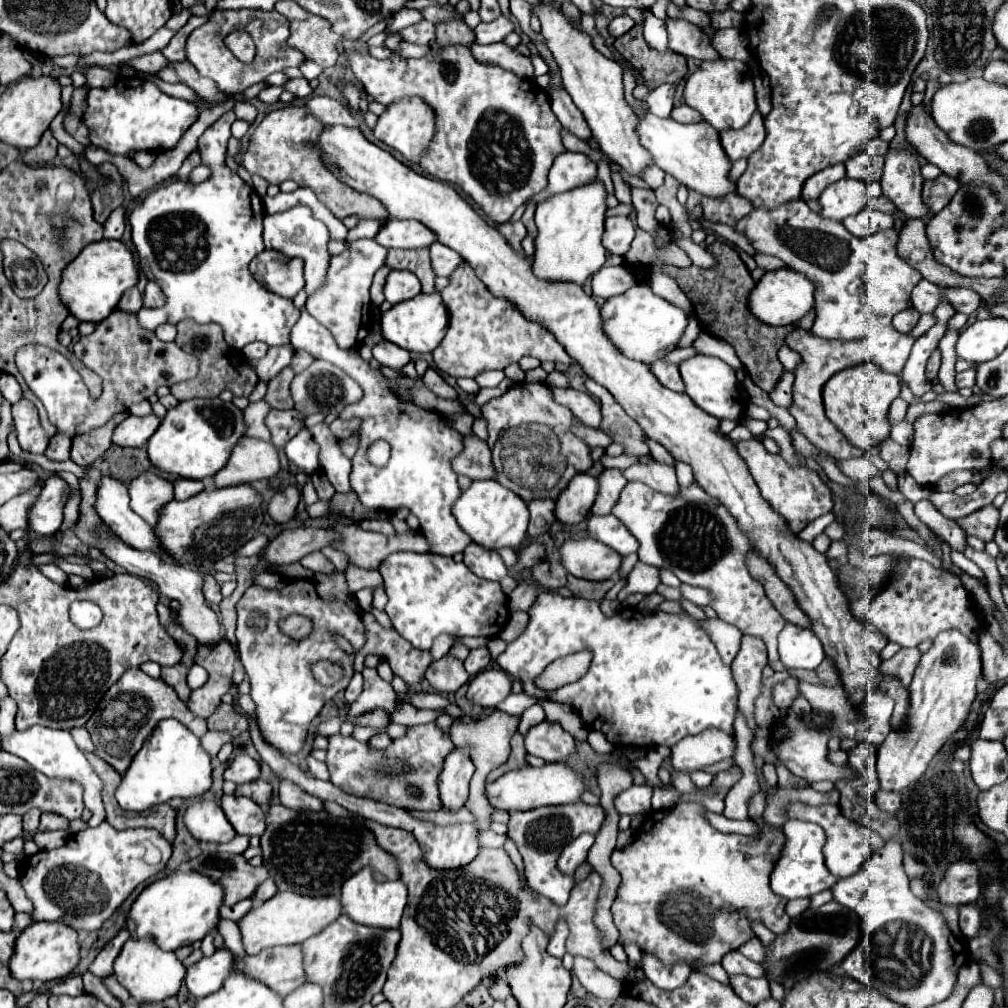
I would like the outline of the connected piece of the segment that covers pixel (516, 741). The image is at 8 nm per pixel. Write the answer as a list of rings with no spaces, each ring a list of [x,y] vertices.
[[[516,733],[512,737],[512,753],[508,757],[508,761],[504,765],[500,765],[498,769],[490,771],[488,775],[488,781],[494,781],[498,775],[504,775],[506,771],[512,771],[512,769],[522,769],[522,767],[528,767],[528,761],[526,761],[526,749],[524,749],[524,739],[520,733]]]

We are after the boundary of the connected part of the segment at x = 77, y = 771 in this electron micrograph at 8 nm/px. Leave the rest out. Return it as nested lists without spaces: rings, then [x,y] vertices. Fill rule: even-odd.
[[[34,725],[26,731],[14,731],[8,737],[2,737],[2,749],[20,757],[20,759],[24,759],[24,761],[28,761],[30,765],[34,765],[34,769],[46,773],[48,777],[74,779],[80,785],[84,785],[84,803],[92,811],[90,827],[96,827],[104,821],[104,805],[102,805],[102,797],[100,797],[102,781],[100,781],[100,777],[96,777],[96,773],[90,767],[90,763],[86,761],[84,753],[76,747],[70,731],[58,731],[58,729]]]

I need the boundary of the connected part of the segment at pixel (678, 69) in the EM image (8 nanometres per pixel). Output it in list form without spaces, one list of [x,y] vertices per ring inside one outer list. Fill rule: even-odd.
[[[634,25],[634,29],[618,37],[614,41],[614,49],[630,67],[636,69],[650,91],[664,83],[678,85],[686,75],[686,57],[680,57],[672,51],[658,53],[656,49],[646,45],[640,25]]]

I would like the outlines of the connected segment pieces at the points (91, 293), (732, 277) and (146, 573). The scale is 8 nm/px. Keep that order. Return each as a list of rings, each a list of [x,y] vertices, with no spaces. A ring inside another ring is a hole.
[[[102,239],[86,245],[86,249],[82,249],[82,253],[66,265],[62,271],[62,281],[58,285],[58,295],[62,305],[66,305],[70,315],[74,315],[78,321],[98,323],[116,309],[122,293],[136,283],[136,263],[126,245],[122,241]]]
[[[714,241],[706,249],[714,255],[716,265],[712,265],[708,269],[694,267],[694,265],[688,269],[664,265],[662,273],[670,275],[680,285],[680,289],[690,297],[694,315],[698,317],[702,329],[706,333],[730,343],[734,347],[736,355],[740,357],[742,365],[748,369],[752,381],[770,393],[782,375],[782,363],[778,361],[776,353],[784,345],[786,333],[790,333],[792,329],[766,325],[748,313],[748,293],[754,287],[754,281],[734,247],[730,247],[722,241]]]
[[[100,533],[100,547],[102,547],[104,555],[108,559],[112,559],[116,565],[124,567],[128,573],[132,573],[136,577],[154,581],[158,585],[158,591],[162,595],[174,597],[180,603],[178,623],[184,627],[184,631],[188,631],[190,635],[194,635],[200,645],[214,647],[214,645],[220,643],[220,639],[222,639],[222,627],[218,623],[218,615],[204,601],[204,595],[202,595],[202,575],[200,575],[200,571],[188,569],[188,567],[182,567],[182,565],[174,565],[174,563],[166,563],[156,553],[146,553],[146,551],[132,549],[126,543],[122,543],[118,537],[114,541],[108,541],[104,537],[104,533]]]

